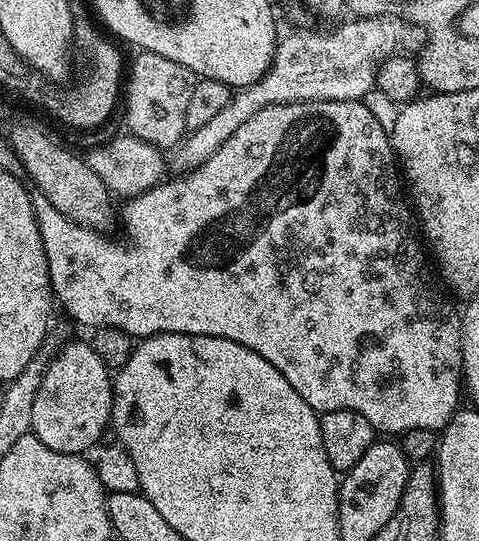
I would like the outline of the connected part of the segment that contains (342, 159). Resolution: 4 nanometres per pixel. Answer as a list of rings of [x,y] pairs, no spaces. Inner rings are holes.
[[[362,101],[268,105],[260,109],[256,117],[248,117],[248,121],[240,125],[240,129],[242,130],[242,199],[238,199],[234,207],[224,205],[224,199],[220,197],[214,181],[204,177],[202,173],[197,175],[192,170],[174,177],[174,223],[170,223],[170,219],[162,219],[162,279],[138,279],[138,271],[142,271],[142,263],[138,263],[138,251],[125,251],[117,238],[109,239],[111,237],[109,234],[73,223],[68,217],[58,212],[56,205],[52,205],[48,197],[35,194],[33,196],[34,212],[38,218],[40,237],[48,261],[50,290],[53,298],[57,302],[58,299],[62,302],[63,309],[76,322],[87,323],[90,329],[114,327],[131,337],[145,337],[160,333],[188,333],[204,337],[224,337],[228,341],[236,341],[260,353],[260,357],[264,357],[268,365],[280,369],[288,385],[292,385],[292,389],[296,389],[296,393],[300,393],[300,397],[308,401],[313,411],[319,413],[336,409],[355,411],[360,413],[360,417],[368,417],[375,432],[387,431],[390,434],[387,436],[390,437],[401,437],[407,431],[419,431],[420,429],[428,429],[435,433],[441,432],[460,407],[458,391],[460,395],[462,317],[459,308],[454,308],[438,292],[439,284],[432,271],[432,276],[430,276],[430,271],[426,268],[428,255],[424,250],[423,240],[416,234],[412,207],[404,194],[404,183],[400,178],[400,168],[394,158],[394,149],[390,146],[389,134],[382,128],[380,121],[376,121],[376,117],[368,113],[366,104]],[[218,241],[228,243],[232,261],[242,255],[234,271],[222,271],[222,283],[218,283]]]

